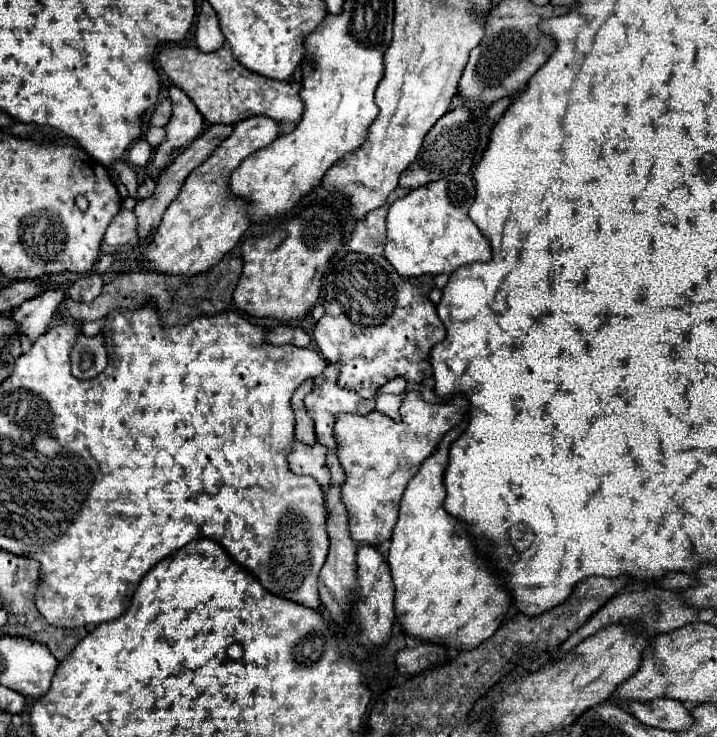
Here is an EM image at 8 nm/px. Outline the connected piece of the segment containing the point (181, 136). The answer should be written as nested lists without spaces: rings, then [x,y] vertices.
[[[172,86],[170,100],[172,100],[172,116],[170,122],[164,126],[166,138],[152,152],[152,166],[156,170],[164,170],[178,150],[188,146],[204,132],[202,114],[196,110],[192,100],[182,90]]]

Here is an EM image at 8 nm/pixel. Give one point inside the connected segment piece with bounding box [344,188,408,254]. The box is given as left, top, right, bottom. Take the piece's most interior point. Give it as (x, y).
(369, 236)

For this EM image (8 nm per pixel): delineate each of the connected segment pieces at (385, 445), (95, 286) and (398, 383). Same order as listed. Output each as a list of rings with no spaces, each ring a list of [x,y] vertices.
[[[410,390],[404,392],[404,400],[400,406],[400,414],[402,414],[402,424],[394,422],[392,418],[388,418],[386,414],[374,410],[366,416],[362,414],[340,414],[336,424],[334,424],[334,438],[338,444],[338,458],[340,464],[346,472],[346,482],[342,486],[342,502],[346,504],[348,510],[348,518],[350,518],[350,536],[362,544],[372,544],[378,546],[380,542],[388,540],[394,524],[398,520],[398,504],[402,498],[402,492],[408,486],[408,480],[418,472],[420,464],[424,458],[428,458],[436,444],[440,442],[440,438],[454,428],[460,422],[452,422],[452,420],[460,420],[464,416],[464,412],[468,410],[468,400],[460,394],[448,398],[446,402],[440,404],[430,404],[422,398],[420,392]]]
[[[82,276],[68,288],[68,298],[76,302],[92,302],[102,292],[102,278],[100,276]]]
[[[394,378],[394,380],[386,382],[386,384],[380,388],[380,392],[382,392],[382,394],[402,394],[402,392],[406,390],[406,386],[408,386],[408,382],[406,382],[404,378]]]

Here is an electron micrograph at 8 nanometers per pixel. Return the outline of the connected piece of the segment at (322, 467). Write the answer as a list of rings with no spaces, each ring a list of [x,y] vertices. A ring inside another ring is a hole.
[[[302,442],[294,444],[294,452],[288,456],[290,458],[290,470],[300,476],[312,476],[324,490],[330,488],[330,470],[324,462],[326,450],[320,444],[314,446],[304,446]]]

